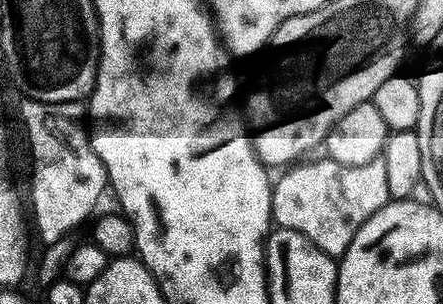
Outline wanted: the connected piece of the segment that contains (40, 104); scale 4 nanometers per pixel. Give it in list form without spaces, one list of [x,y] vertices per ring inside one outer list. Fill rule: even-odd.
[[[26,100],[26,105],[19,109],[19,117],[29,117],[28,129],[33,136],[33,146],[37,158],[33,161],[35,167],[35,233],[42,237],[45,245],[55,243],[65,234],[72,234],[77,224],[92,211],[101,197],[101,192],[107,189],[107,174],[105,164],[95,155],[90,134],[85,134],[81,126],[83,109],[76,101],[63,103],[47,103],[46,101]]]

